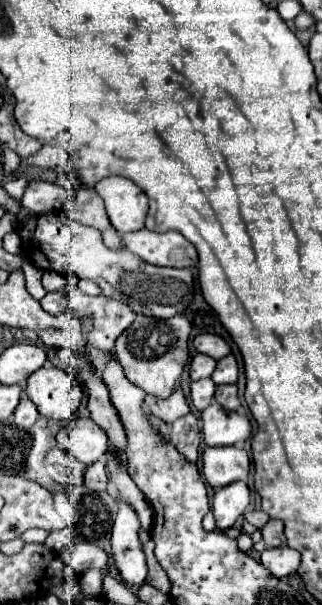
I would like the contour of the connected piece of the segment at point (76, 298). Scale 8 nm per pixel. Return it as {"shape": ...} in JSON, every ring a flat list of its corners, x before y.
{"shape":[[71,280,71,284,67,286,67,309,71,309,76,313,81,321,93,320,90,332,87,332,87,344,97,350,103,356,113,356,113,348,115,348,115,340,121,336,123,330,127,330,131,326,131,322,135,320,135,312,129,310,127,304,121,302,113,302,105,296,90,296,77,290,77,282]]}

